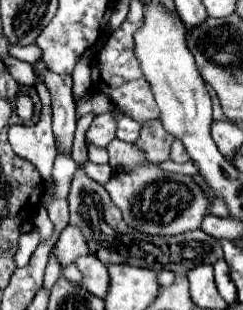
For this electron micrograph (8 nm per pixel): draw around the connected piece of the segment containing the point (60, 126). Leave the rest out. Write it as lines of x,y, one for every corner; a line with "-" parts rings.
45,71
43,81
51,91
53,107
53,135
57,149
65,155
71,155
73,135
75,135
75,99
73,99
73,79
71,75
58,75

